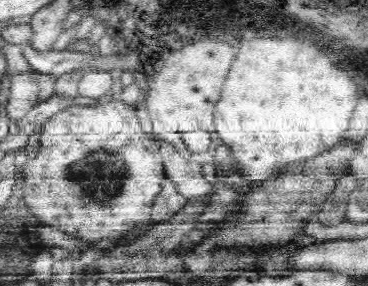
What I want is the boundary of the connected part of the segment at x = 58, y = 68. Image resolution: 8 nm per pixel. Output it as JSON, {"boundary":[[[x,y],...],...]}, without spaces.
{"boundary":[[[31,42],[20,46],[22,53],[29,66],[39,73],[53,74],[60,76],[63,73],[71,72],[75,68],[107,69],[111,70],[113,66],[124,69],[125,64],[118,55],[114,54],[110,58],[90,56],[83,52],[67,52],[53,50],[39,50],[31,46]]]}

